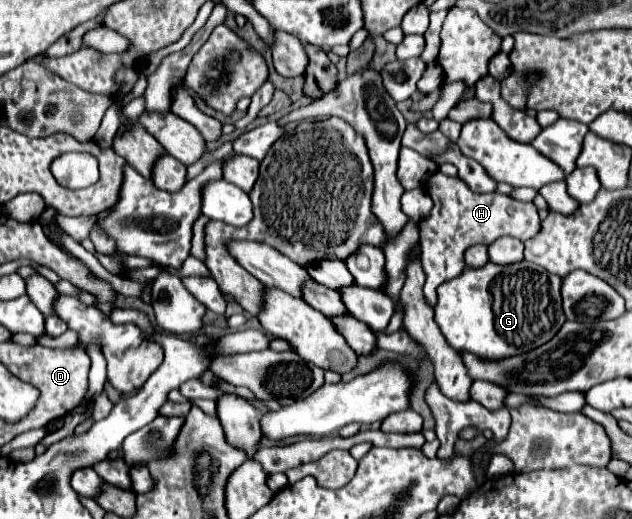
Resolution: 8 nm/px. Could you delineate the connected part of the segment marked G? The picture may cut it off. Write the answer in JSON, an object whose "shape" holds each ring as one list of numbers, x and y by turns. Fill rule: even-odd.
{"shape":[[525,259,513,265,495,265,489,261,477,269,465,267,459,277,445,281,437,289,439,299,437,305,433,307,435,323,439,325,447,343,457,351,469,349,479,357,511,357,513,353,525,353,555,337,557,329,561,329,561,325,565,323,559,287,561,287,561,277,547,273,539,265]]}

